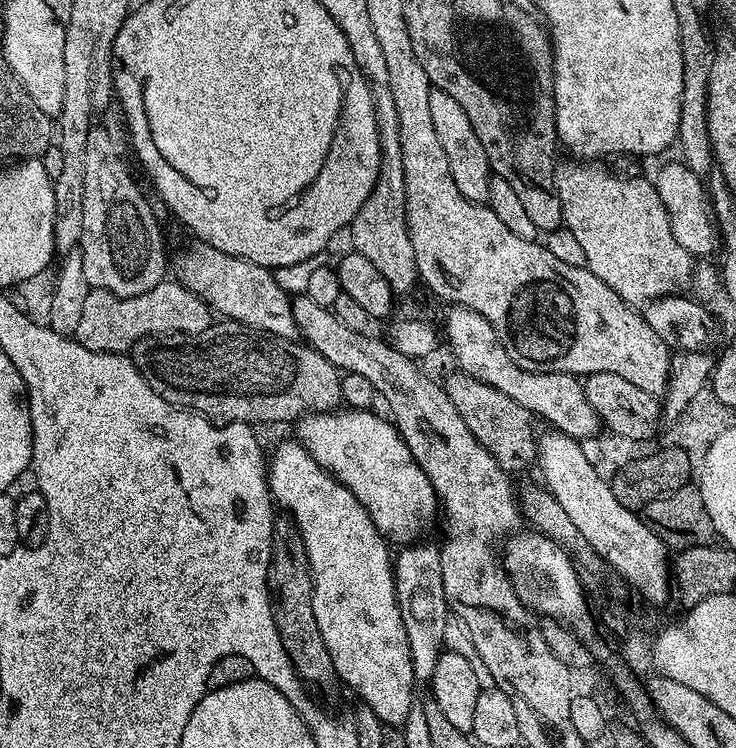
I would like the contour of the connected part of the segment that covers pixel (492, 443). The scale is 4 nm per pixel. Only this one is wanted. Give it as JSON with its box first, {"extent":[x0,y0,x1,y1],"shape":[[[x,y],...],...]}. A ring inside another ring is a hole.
{"extent":[442,370,538,474],"shape":[[[452,370],[448,377],[442,380],[446,394],[458,414],[462,414],[462,422],[470,426],[470,434],[482,442],[482,446],[496,459],[504,471],[509,474],[517,474],[523,468],[528,468],[537,463],[536,446],[538,443],[538,432],[532,429],[534,417],[527,412],[514,398],[506,398],[502,390],[474,378],[470,374],[459,370]]]}

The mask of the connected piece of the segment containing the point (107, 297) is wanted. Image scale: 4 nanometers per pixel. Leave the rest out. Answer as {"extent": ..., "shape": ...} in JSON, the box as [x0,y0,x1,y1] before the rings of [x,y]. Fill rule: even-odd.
{"extent":[74,278,214,354],"shape":[[[165,278],[158,286],[154,286],[154,290],[146,290],[146,294],[137,296],[115,296],[104,288],[89,288],[86,303],[82,305],[82,315],[78,321],[78,330],[74,333],[74,338],[79,344],[86,346],[86,350],[124,354],[139,340],[145,340],[147,336],[171,336],[173,332],[180,332],[184,336],[197,336],[212,327],[213,323],[214,312],[208,301],[191,292],[179,280]]]}

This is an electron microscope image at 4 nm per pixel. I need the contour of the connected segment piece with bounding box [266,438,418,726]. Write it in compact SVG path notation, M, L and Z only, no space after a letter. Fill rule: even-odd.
M295 438L284 440L273 452L270 452L266 471L268 473L268 490L272 494L273 501L279 507L281 504L282 507L288 508L284 510L286 510L290 519L296 523L296 529L300 531L300 537L306 546L306 558L310 558L310 574L312 575L314 619L318 621L318 630L322 630L322 642L326 642L326 650L330 650L330 658L334 662L337 681L343 687L345 684L346 687L353 688L360 695L359 701L370 706L370 710L374 710L374 714L378 714L378 718L385 726L403 726L410 714L410 710L414 706L412 691L418 687L418 681L414 674L412 659L410 658L410 642L406 642L406 626L402 626L402 614L396 601L394 556L391 551L388 553L389 541L378 530L378 526L374 526L374 522L370 518L368 511L362 506L362 502L358 502L358 498L354 498L354 494L350 494L347 486L336 481L336 477L331 472L326 471L322 466L318 466L318 462L314 462L314 458L300 445L299 440Z

